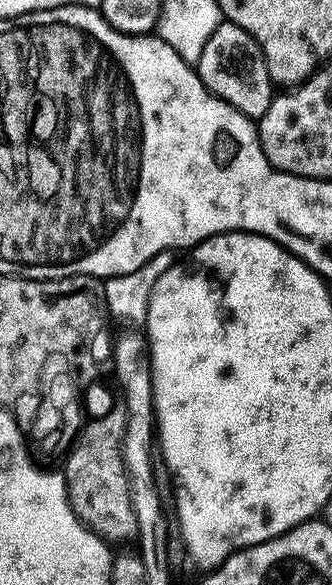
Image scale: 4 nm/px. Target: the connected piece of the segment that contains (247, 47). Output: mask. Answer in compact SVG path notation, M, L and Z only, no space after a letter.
M219 22L209 41L205 41L204 51L197 64L197 74L212 95L224 99L230 107L252 121L262 118L277 94L276 84L271 82L259 42L235 23Z

